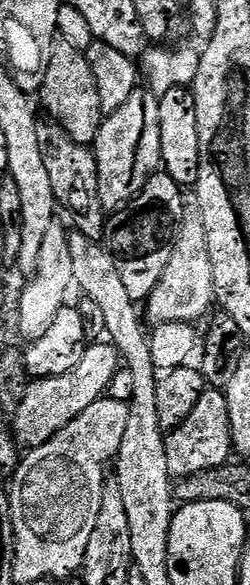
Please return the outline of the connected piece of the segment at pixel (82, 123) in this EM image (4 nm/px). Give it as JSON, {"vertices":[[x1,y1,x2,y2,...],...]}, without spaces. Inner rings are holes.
{"vertices":[[63,39,53,41,51,66,47,66,47,78,39,93,41,104,45,107,44,115,54,124,63,126,75,142,86,146,92,145,99,134,103,113,99,106,99,86,95,86,95,74,91,74,91,62,87,62,82,49,71,46]]}

